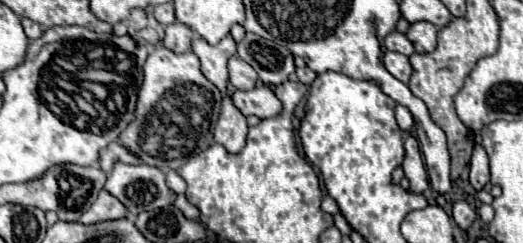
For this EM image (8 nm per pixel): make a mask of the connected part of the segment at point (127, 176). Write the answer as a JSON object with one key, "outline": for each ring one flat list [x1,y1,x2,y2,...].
{"outline":[[116,163,104,189,132,215,162,209,176,201,176,193,166,185,166,175,150,165]]}

